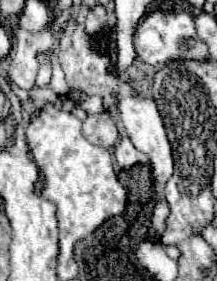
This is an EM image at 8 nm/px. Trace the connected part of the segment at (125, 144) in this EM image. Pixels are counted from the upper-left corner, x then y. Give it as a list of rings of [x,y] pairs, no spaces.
[[[127,137],[121,139],[119,145],[115,147],[115,159],[117,159],[117,163],[123,167],[123,170],[129,169],[129,167],[133,167],[133,165],[137,165],[137,163],[149,165],[149,157],[147,157],[145,153],[137,151]]]

